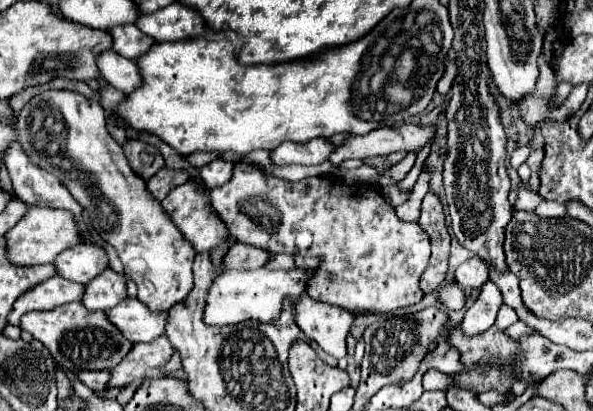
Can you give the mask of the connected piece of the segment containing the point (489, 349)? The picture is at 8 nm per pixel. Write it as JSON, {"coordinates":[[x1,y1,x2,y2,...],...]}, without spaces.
{"coordinates":[[490,327,488,331,480,333,480,335,474,335,474,337,464,337,460,329,452,329,450,335,448,335,450,343,462,353,462,361,464,361,464,371,458,373,454,379,454,383,462,389,470,389,472,393,480,395,484,391,510,391,512,383,516,381,512,377,512,373,508,373,508,369,500,369,502,361,508,357,512,357,512,353,516,353,516,341,512,337,508,337,504,331,500,331,498,327]]}

